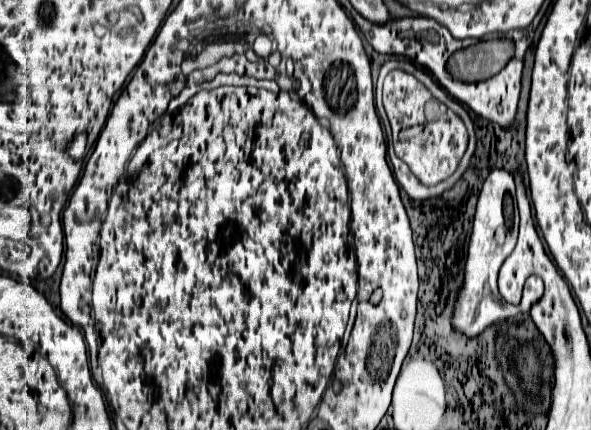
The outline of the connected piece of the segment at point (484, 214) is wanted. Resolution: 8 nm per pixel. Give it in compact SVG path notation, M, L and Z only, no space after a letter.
M496 168L484 180L482 192L478 198L478 208L476 208L476 216L474 216L474 230L472 230L468 258L466 258L466 266L464 266L464 286L458 292L456 310L454 310L454 328L464 332L466 336L478 336L490 324L514 318L514 316L518 316L518 312L528 314L532 304L536 304L544 292L544 282L538 276L530 276L526 280L524 294L522 294L522 300L518 306L508 304L498 292L498 284L496 284L498 270L500 270L502 262L506 260L508 252L514 250L516 234L518 234L516 224L512 228L508 228L506 220L504 220L504 196L514 194L514 188L516 188L514 176L504 168Z

